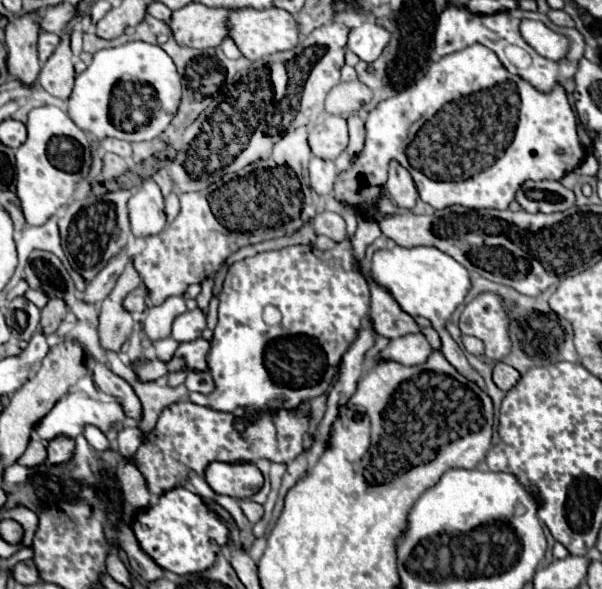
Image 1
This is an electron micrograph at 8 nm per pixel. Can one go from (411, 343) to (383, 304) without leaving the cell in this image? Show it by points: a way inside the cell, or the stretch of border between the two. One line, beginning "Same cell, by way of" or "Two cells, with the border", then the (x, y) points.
Two cells, with the border (389, 341), (406, 334), (421, 332), (426, 336), (433, 350)

